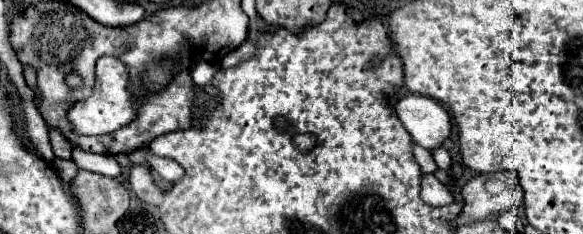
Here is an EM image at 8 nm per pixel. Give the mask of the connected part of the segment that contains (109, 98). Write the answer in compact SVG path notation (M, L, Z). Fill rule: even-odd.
M102 56L102 60L98 60L96 64L96 83L93 93L84 102L76 102L66 118L70 124L74 124L74 130L80 134L108 134L114 132L118 128L124 128L126 124L130 124L136 114L138 114L138 104L134 94L128 90L128 68L114 56ZM92 100L98 100L98 104L94 104Z

